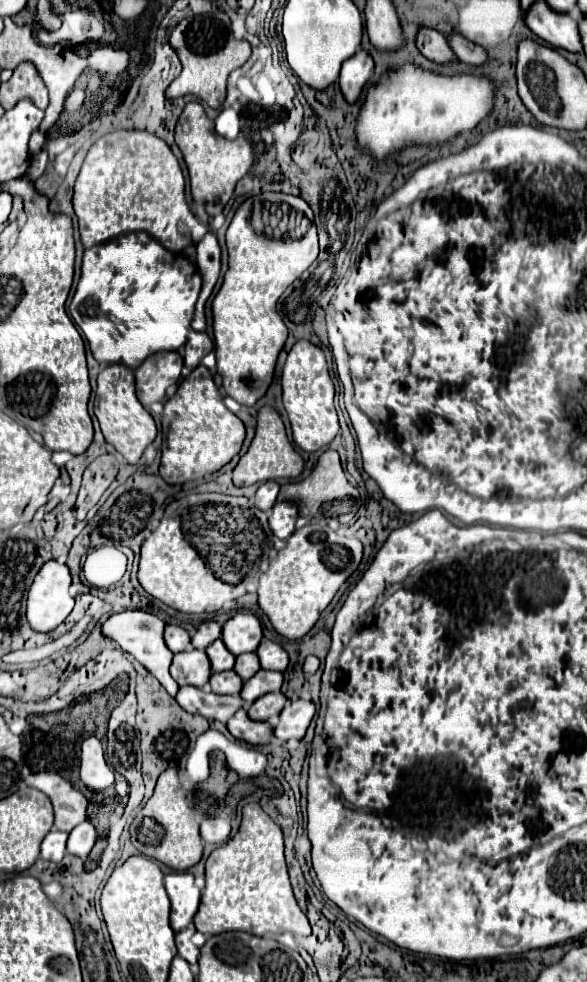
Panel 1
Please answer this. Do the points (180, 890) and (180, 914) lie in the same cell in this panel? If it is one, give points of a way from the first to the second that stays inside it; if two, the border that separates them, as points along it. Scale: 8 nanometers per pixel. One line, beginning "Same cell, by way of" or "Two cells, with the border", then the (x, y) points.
Same cell, by way of (184, 902)

